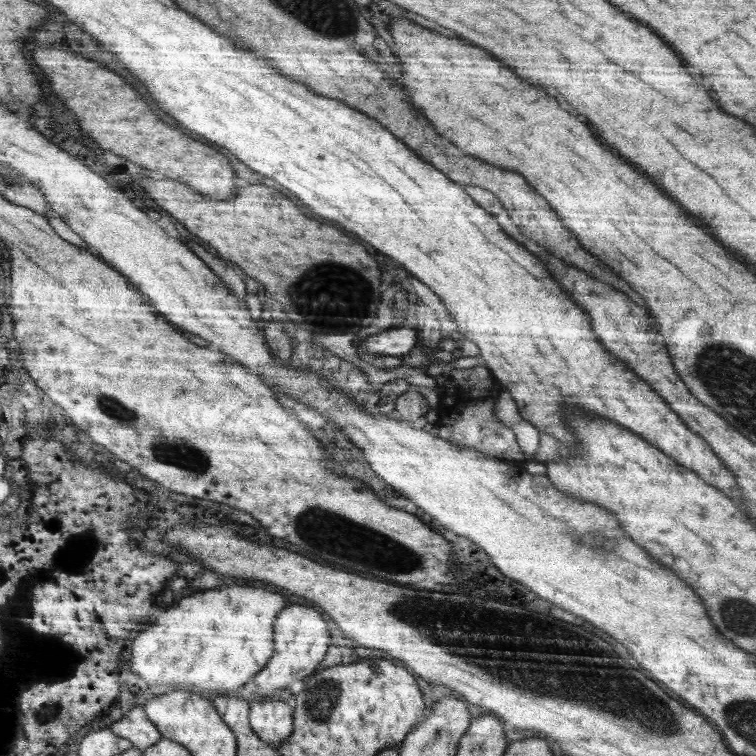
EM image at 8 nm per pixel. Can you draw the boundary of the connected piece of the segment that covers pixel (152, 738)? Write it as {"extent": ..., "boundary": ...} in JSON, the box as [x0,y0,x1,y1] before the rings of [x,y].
{"extent":[110,706,161,751],"boundary":[[[142,706],[132,708],[128,716],[114,722],[110,727],[122,738],[132,740],[132,746],[142,751],[154,746],[161,739],[160,731],[148,718]]]}

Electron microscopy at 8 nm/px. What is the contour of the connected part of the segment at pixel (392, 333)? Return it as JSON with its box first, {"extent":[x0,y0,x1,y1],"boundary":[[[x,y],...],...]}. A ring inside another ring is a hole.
{"extent":[360,324,419,357],"boundary":[[[404,324],[395,329],[388,329],[370,335],[360,341],[360,350],[364,354],[380,354],[401,357],[406,355],[419,342],[418,329],[412,324]]]}

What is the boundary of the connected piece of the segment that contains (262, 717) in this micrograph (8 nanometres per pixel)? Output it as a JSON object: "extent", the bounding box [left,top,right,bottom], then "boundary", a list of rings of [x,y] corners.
{"extent":[250,699,294,750],"boundary":[[[276,699],[252,702],[250,722],[252,730],[274,750],[278,750],[290,738],[294,728],[290,705],[286,701]]]}

